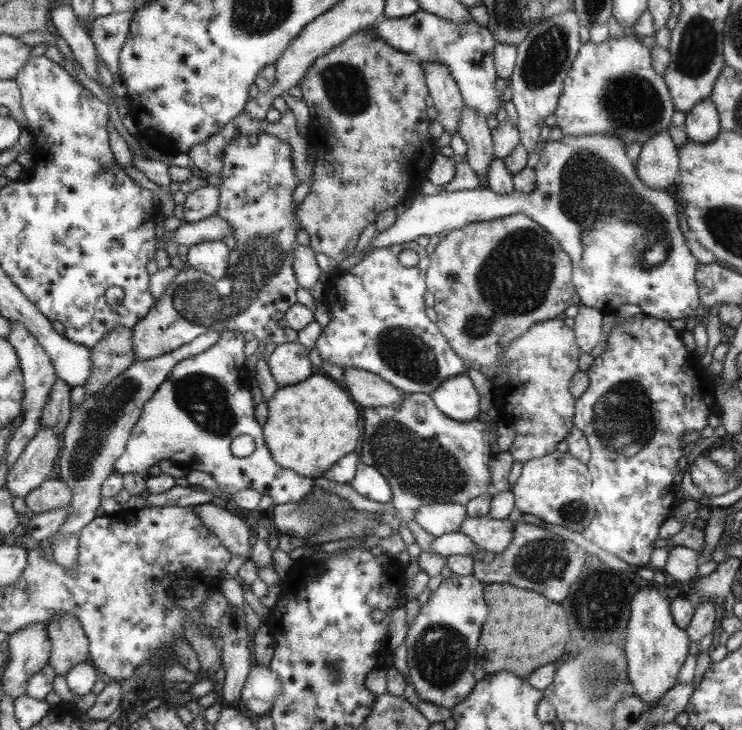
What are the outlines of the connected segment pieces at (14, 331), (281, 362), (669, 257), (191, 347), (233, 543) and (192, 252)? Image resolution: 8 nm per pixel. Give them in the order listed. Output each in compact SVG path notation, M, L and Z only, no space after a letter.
M7 321L10 324L11 331L9 331L5 338L13 345L13 348L16 351L20 369L22 370L24 387L23 400L21 400L22 408L20 410L20 415L22 416L21 424L14 430L6 447L7 457L5 465L9 468L11 467L11 464L15 462L18 454L21 454L21 451L25 448L27 442L29 442L40 429L40 416L42 415L44 404L47 402L56 376L49 355L38 345L35 338L24 330L20 322Z
M296 340L277 345L267 358L267 366L279 387L292 385L309 377L308 347Z
M603 135L581 137L563 136L558 141L549 138L538 150L539 160L532 168L535 188L529 194L514 190L511 194L497 194L496 191L480 186L471 190L441 191L438 194L415 195L409 200L409 207L396 215L393 225L371 239L370 248L381 248L415 241L419 236L433 236L439 232L451 232L475 222L492 221L521 213L544 227L561 250L572 262L572 283L580 297L580 304L596 308L603 314L613 314L620 304L637 304L645 315L664 321L686 319L693 316L697 306L698 286L693 282L697 260L689 254L675 218L676 199L667 192L651 190L637 178L635 167L625 157L621 141Z
M209 331L181 345L179 349L170 350L155 358L134 360L123 374L108 382L103 389L98 390L96 394L85 396L78 405L70 406L68 423L59 436L59 472L55 477L67 484L72 501L69 504L69 515L59 527L57 534L78 534L96 517L96 509L100 506L101 484L115 472L113 465L124 454L131 429L140 417L147 399L152 397L157 387L168 377L170 368L173 368L176 362L205 352L217 342L219 336L220 333Z
M213 502L193 506L193 511L197 512L200 522L229 552L237 556L245 556L246 560L251 557L252 549L249 549L248 544L249 530L241 519L215 506Z
M207 241L193 244L188 247L184 261L186 267L194 270L203 270L205 274L213 275L219 282L224 282L228 274L227 254L229 250L221 241Z

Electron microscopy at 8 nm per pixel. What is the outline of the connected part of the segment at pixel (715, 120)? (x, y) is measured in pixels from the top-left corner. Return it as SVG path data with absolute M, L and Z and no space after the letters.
M707 98L693 105L684 116L684 132L687 139L706 143L716 138L720 132L718 112L714 102Z

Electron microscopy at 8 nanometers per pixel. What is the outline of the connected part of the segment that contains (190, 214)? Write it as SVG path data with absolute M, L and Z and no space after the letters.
M208 184L187 193L182 206L185 223L194 223L216 214L219 206L218 187Z

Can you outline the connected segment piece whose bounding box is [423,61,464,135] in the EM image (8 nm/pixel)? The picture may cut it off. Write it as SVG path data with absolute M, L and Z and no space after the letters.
M437 61L425 63L423 70L433 108L437 112L435 120L437 131L447 131L451 135L456 134L459 115L464 106L458 86L452 81L447 67Z

